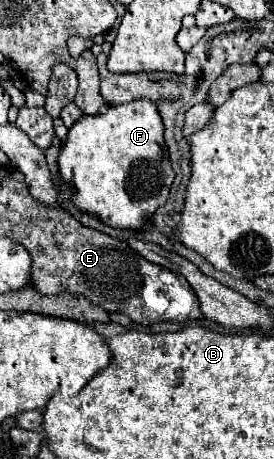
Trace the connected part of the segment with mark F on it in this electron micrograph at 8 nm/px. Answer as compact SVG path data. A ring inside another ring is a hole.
M132 100L120 106L108 106L96 116L80 116L80 120L68 130L68 136L58 152L58 174L72 184L72 202L78 210L88 212L112 228L138 230L142 220L148 220L156 208L160 208L174 182L174 170L164 156L162 120L152 100Z

